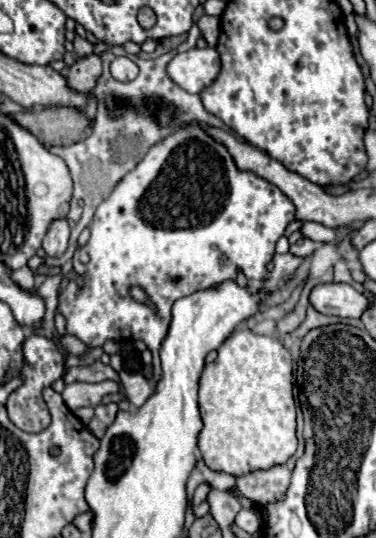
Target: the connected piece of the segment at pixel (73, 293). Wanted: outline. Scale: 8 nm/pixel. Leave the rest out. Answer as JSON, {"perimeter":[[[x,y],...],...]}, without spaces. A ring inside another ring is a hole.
{"perimeter":[[[198,123],[180,125],[168,137],[152,145],[136,169],[130,171],[96,209],[90,225],[90,241],[74,253],[74,271],[82,277],[82,287],[70,281],[58,301],[58,309],[66,317],[66,331],[90,347],[104,345],[106,339],[142,339],[154,355],[152,381],[158,383],[162,375],[160,343],[164,335],[168,335],[172,303],[184,295],[218,287],[224,279],[236,279],[238,271],[248,279],[264,281],[268,277],[266,265],[274,257],[274,245],[292,219],[294,207],[276,185],[252,175],[252,171],[240,171],[236,163],[232,163],[228,149],[216,143]],[[130,285],[144,287],[158,307],[158,315],[154,315],[150,307],[132,301],[128,295]]]}

